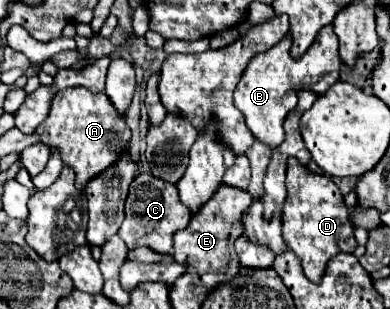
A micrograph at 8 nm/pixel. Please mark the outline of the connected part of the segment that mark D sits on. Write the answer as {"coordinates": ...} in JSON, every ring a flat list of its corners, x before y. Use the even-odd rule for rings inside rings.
{"coordinates":[[290,157,286,169,286,187,288,197,282,207,282,237,286,237,288,249,300,257,304,275,318,283,324,275,326,263,334,255,342,251,352,253,356,249,354,227,348,221,348,209,342,193,328,175,312,173,296,157]]}

